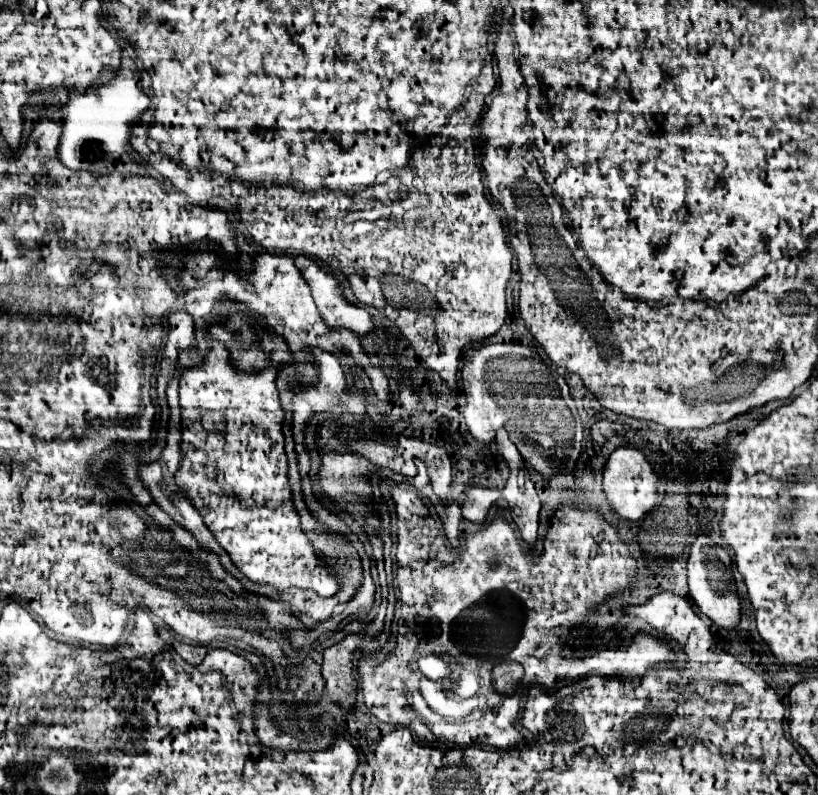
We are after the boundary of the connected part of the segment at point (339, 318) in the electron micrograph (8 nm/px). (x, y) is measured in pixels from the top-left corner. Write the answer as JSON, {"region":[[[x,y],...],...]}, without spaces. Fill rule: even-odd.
{"region":[[[295,256],[295,264],[311,286],[315,304],[319,306],[329,326],[345,326],[347,330],[353,330],[357,334],[367,334],[373,328],[367,312],[341,298],[339,280],[331,272],[323,270],[321,266],[317,266],[315,260],[307,256]]]}

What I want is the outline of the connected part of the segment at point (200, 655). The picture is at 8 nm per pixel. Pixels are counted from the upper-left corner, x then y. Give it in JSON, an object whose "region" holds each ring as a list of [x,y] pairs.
{"region":[[[177,642],[175,650],[189,664],[201,664],[203,658],[205,658],[205,654],[207,654],[205,646],[193,646],[193,644],[183,644],[183,642]]]}

